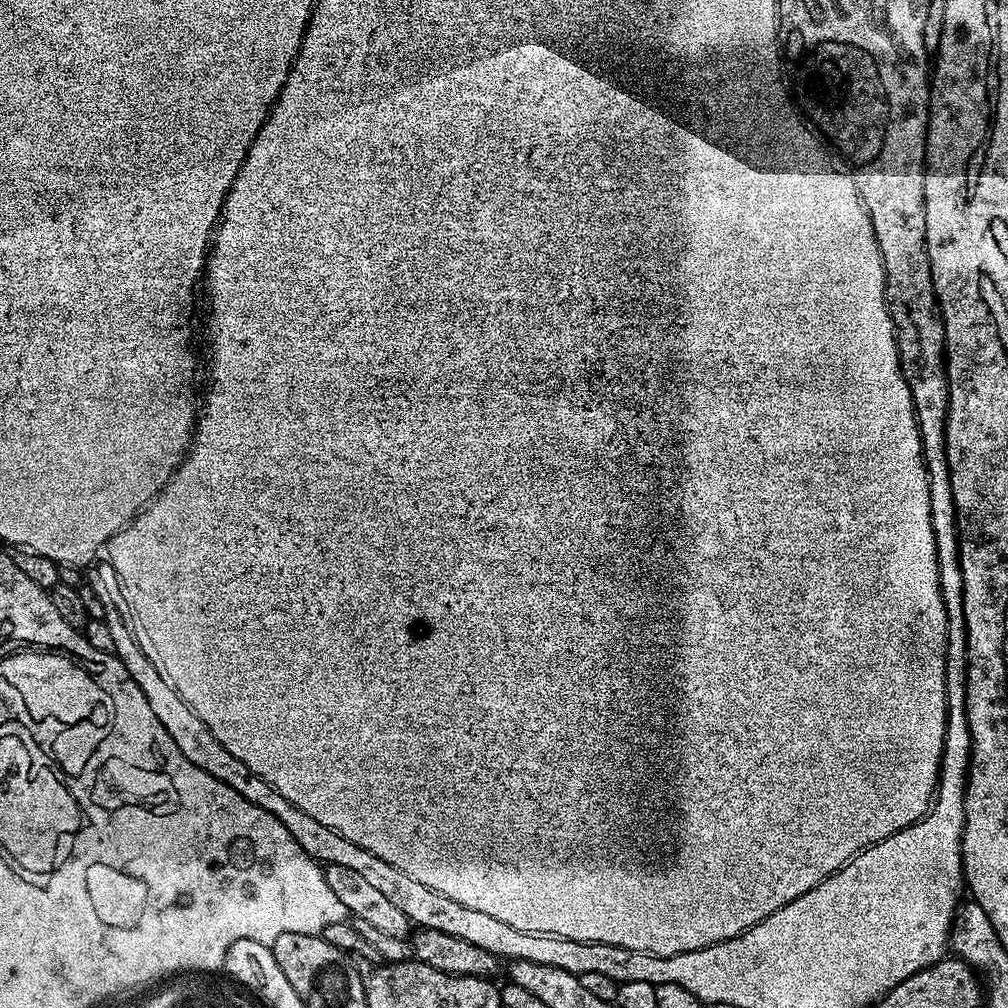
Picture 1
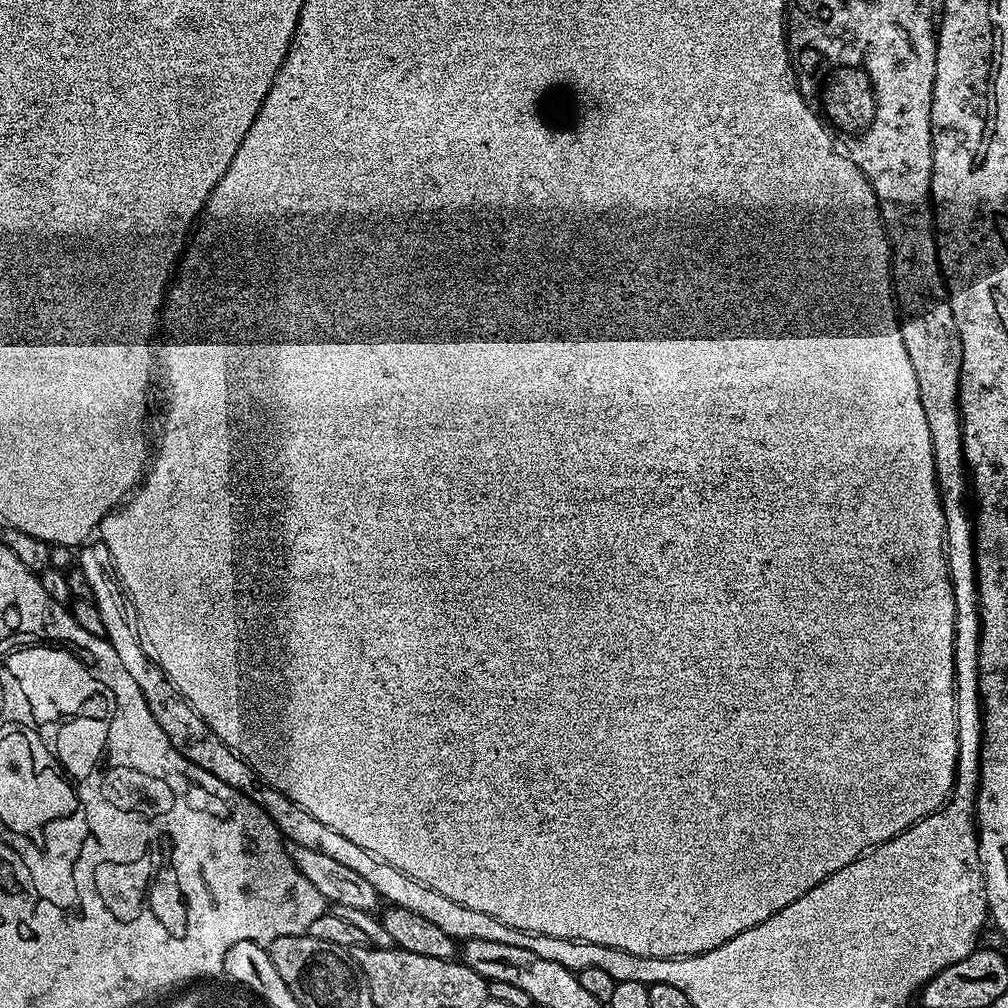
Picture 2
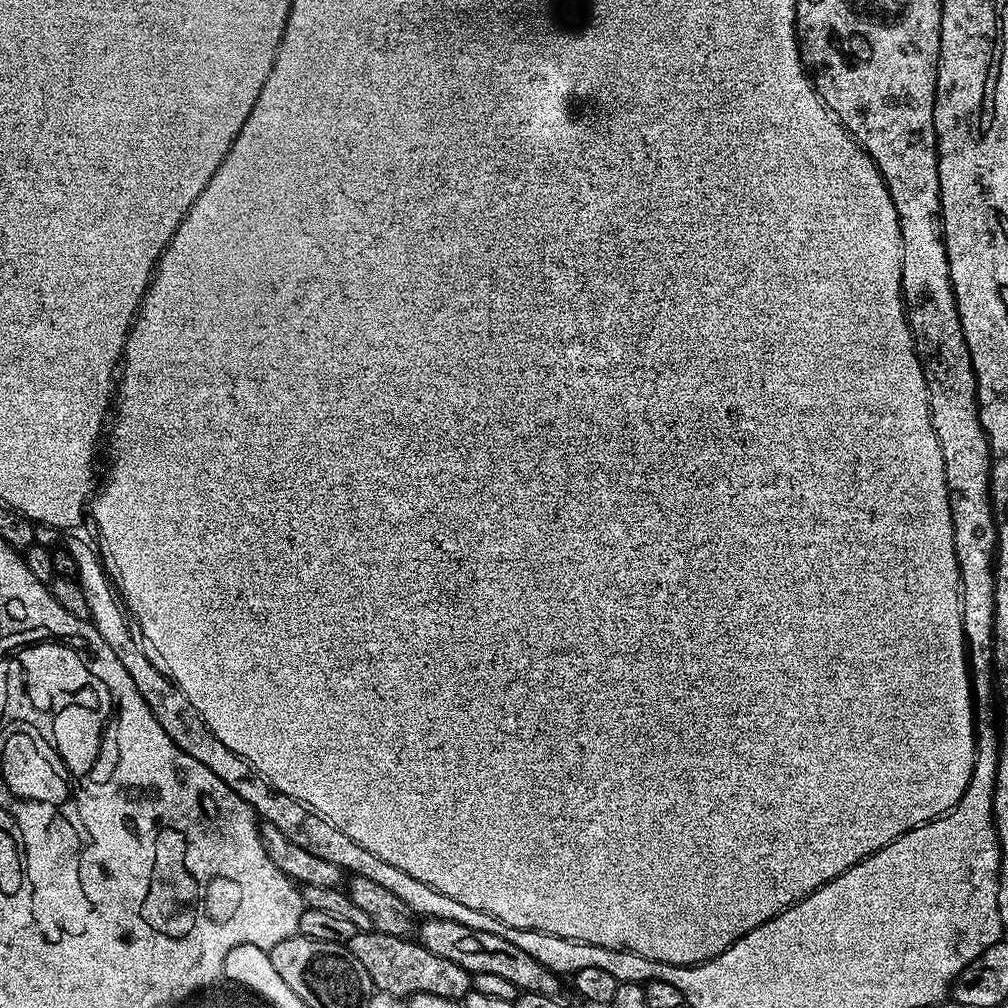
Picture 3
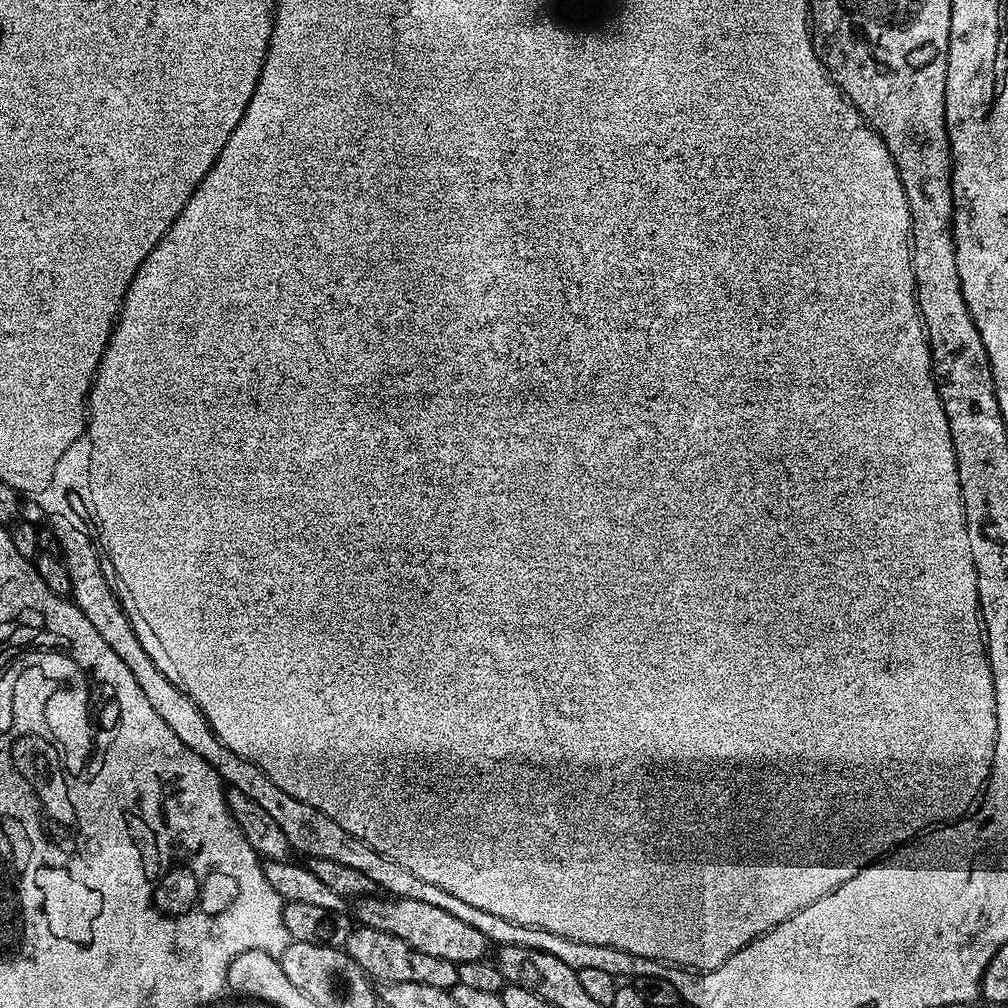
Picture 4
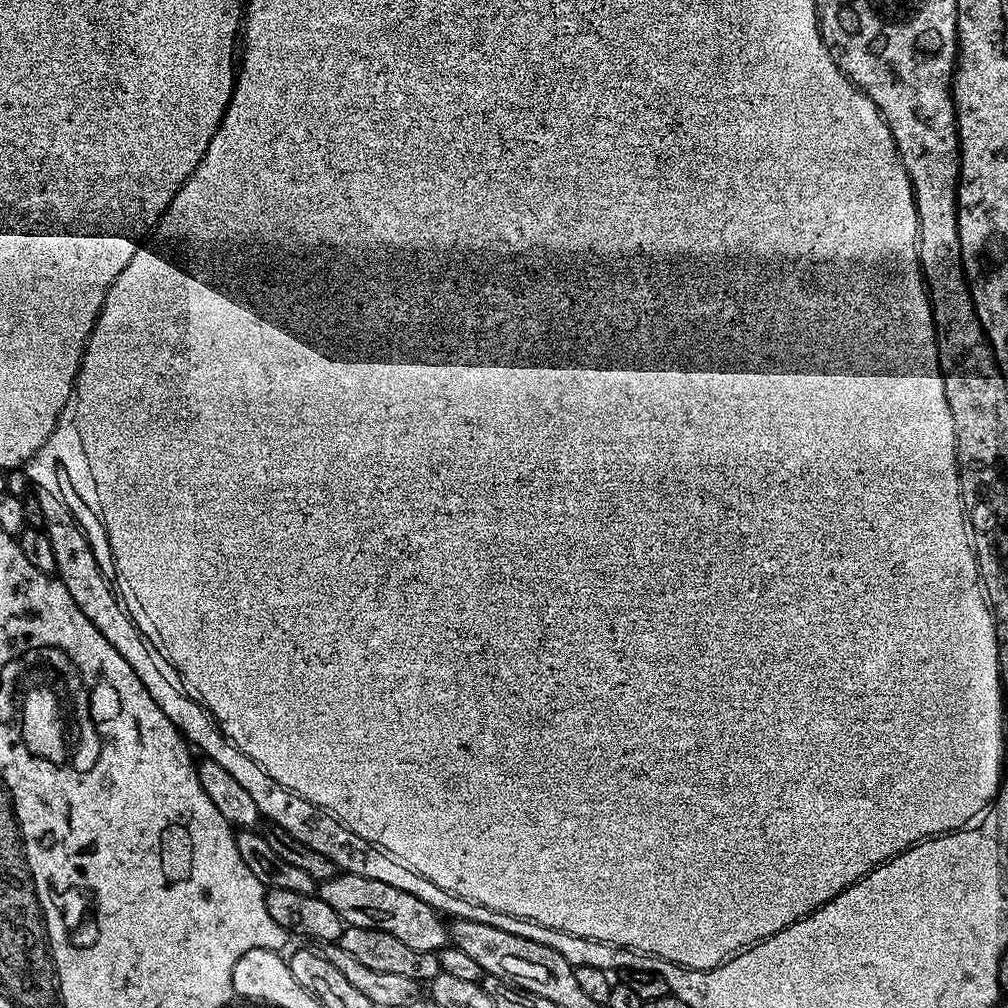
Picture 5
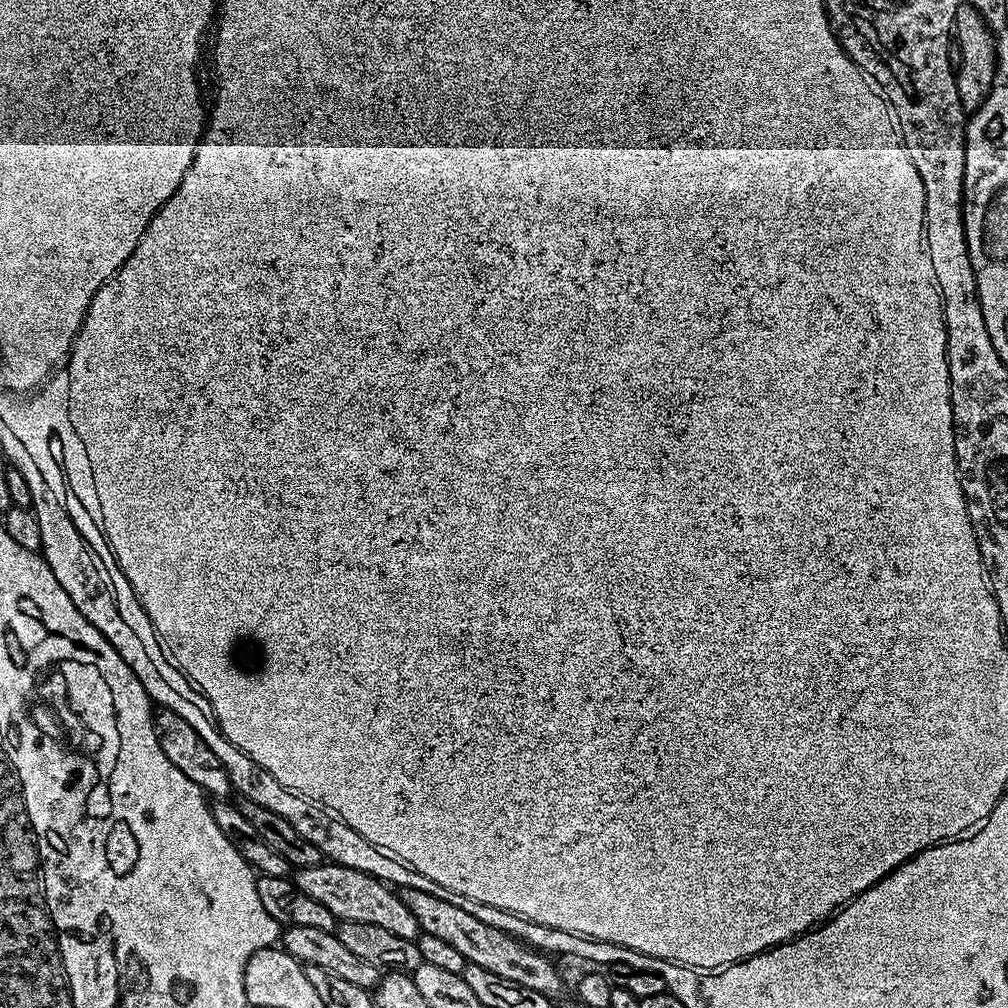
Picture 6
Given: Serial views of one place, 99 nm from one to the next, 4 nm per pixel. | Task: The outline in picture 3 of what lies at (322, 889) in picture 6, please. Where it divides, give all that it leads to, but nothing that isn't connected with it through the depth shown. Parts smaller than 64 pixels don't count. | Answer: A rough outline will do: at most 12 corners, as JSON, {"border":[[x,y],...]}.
{"border":[[446,918],[419,925],[430,954],[520,992],[561,995],[561,977],[526,950]]}

